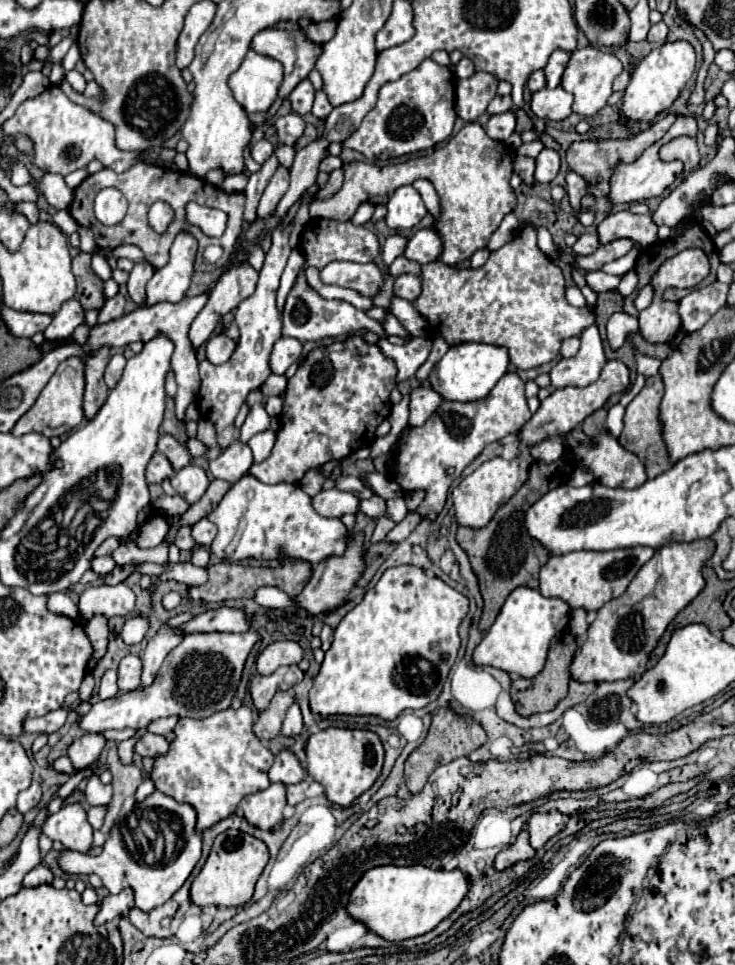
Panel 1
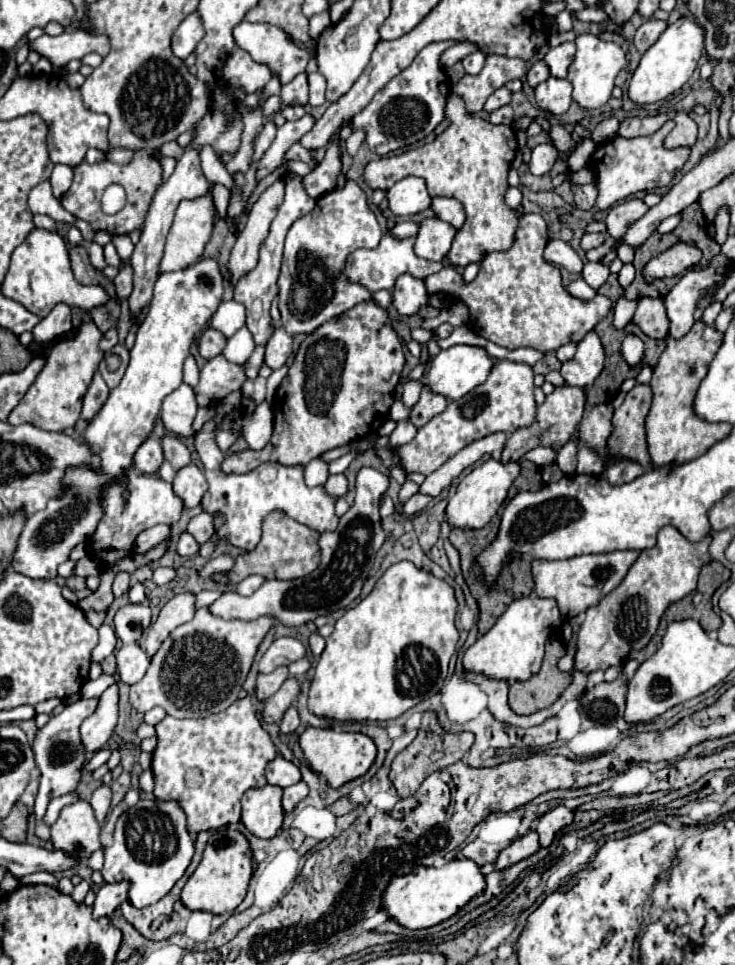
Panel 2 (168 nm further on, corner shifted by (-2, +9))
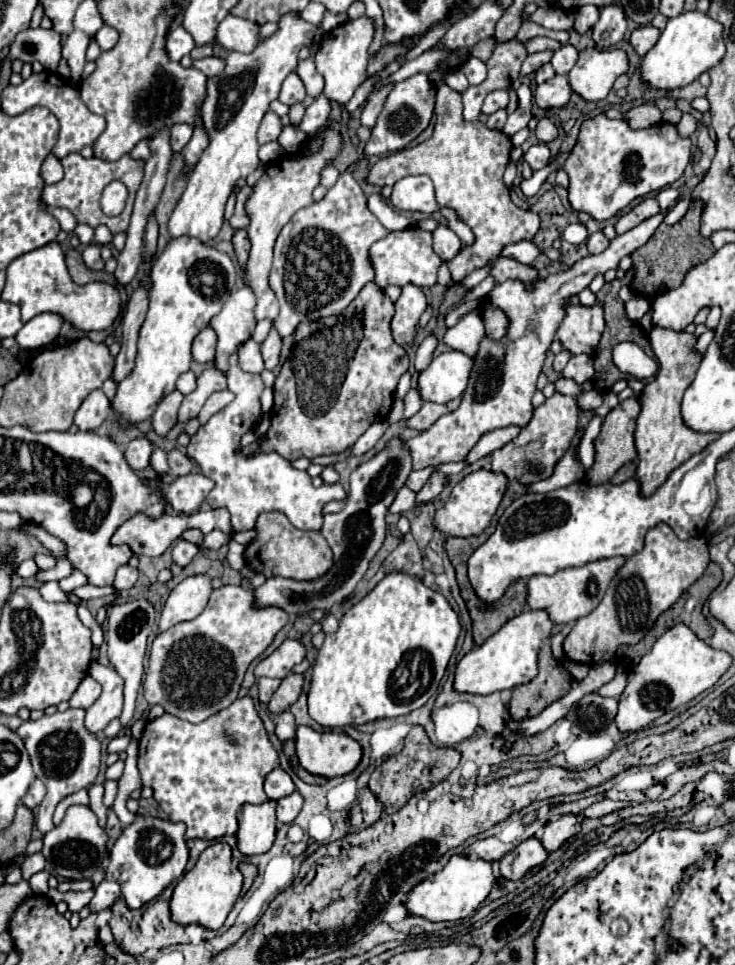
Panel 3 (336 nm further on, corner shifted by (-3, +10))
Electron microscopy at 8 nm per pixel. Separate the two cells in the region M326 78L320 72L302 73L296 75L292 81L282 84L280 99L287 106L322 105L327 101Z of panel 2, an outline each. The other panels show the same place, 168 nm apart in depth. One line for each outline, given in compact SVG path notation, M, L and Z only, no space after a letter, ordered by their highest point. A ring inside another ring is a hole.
M307 74L296 75L292 81L282 84L280 93L281 103L287 106L305 106L309 101Z
M320 72L307 73L308 88L309 88L309 101L311 106L322 105L327 101L326 92L326 78Z

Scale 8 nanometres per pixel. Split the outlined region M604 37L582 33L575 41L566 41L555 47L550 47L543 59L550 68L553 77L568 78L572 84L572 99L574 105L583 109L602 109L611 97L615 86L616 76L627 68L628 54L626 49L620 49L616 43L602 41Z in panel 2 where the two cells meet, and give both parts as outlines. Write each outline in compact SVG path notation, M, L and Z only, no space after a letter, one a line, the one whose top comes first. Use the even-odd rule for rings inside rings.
M582 33L575 38L576 53L575 59L568 70L568 81L572 84L572 99L574 105L580 105L583 109L602 109L611 97L615 86L616 76L620 71L627 68L628 54L626 49L620 49L616 43L602 41L604 37Z
M573 41L560 43L555 47L550 47L543 59L550 68L553 77L567 78L568 70L575 59L576 45Z

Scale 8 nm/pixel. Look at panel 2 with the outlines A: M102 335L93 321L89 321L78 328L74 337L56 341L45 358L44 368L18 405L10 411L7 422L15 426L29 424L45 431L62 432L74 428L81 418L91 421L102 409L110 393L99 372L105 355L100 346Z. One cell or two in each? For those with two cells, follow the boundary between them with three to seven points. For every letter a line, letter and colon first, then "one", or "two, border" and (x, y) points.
A: two, border (98, 372), (91, 378), (89, 386), (82, 397), (80, 418)

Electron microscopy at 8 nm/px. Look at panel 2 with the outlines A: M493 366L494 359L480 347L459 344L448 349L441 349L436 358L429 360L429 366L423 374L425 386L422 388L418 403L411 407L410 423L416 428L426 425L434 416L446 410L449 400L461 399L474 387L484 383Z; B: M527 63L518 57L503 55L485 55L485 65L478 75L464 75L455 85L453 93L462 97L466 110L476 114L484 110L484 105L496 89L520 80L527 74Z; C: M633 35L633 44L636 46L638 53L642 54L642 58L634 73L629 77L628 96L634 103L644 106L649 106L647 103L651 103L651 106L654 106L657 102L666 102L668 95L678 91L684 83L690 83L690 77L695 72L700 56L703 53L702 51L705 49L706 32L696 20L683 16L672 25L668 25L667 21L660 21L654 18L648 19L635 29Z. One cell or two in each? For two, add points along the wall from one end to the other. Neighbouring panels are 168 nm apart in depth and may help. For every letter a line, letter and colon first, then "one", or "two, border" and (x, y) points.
A: two, border (425, 386), (437, 394), (442, 394), (448, 400)
B: one
C: two, border (668, 25), (656, 40), (642, 54)

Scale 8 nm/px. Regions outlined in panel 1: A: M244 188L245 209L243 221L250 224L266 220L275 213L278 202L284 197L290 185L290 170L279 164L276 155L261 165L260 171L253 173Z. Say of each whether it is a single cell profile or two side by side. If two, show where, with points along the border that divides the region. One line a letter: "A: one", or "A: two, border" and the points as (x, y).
A: two, border (279, 164), (263, 189), (256, 207), (256, 217), (258, 219)

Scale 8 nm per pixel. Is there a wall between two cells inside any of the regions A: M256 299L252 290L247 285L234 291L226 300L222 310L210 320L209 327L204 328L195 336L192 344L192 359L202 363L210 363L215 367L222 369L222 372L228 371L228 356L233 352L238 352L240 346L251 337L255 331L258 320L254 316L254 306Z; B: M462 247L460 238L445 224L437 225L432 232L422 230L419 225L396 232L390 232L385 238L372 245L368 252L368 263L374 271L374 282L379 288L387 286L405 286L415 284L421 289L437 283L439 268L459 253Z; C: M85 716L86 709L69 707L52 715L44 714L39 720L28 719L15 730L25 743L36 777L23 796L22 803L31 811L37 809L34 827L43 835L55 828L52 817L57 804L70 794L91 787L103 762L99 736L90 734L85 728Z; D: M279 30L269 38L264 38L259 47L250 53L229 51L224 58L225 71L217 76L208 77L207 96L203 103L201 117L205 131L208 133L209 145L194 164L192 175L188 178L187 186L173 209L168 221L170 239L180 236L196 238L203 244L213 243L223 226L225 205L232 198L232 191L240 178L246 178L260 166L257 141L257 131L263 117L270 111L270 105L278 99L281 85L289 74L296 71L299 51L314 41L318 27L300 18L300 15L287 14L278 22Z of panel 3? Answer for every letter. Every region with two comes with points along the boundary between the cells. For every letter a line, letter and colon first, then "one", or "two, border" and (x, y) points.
A: two, border (209, 327), (214, 331), (217, 338), (213, 363)
B: two, border (432, 233), (432, 249), (443, 262)
C: two, border (36, 779), (38, 778), (42, 781), (45, 792), (35, 807)
D: one

